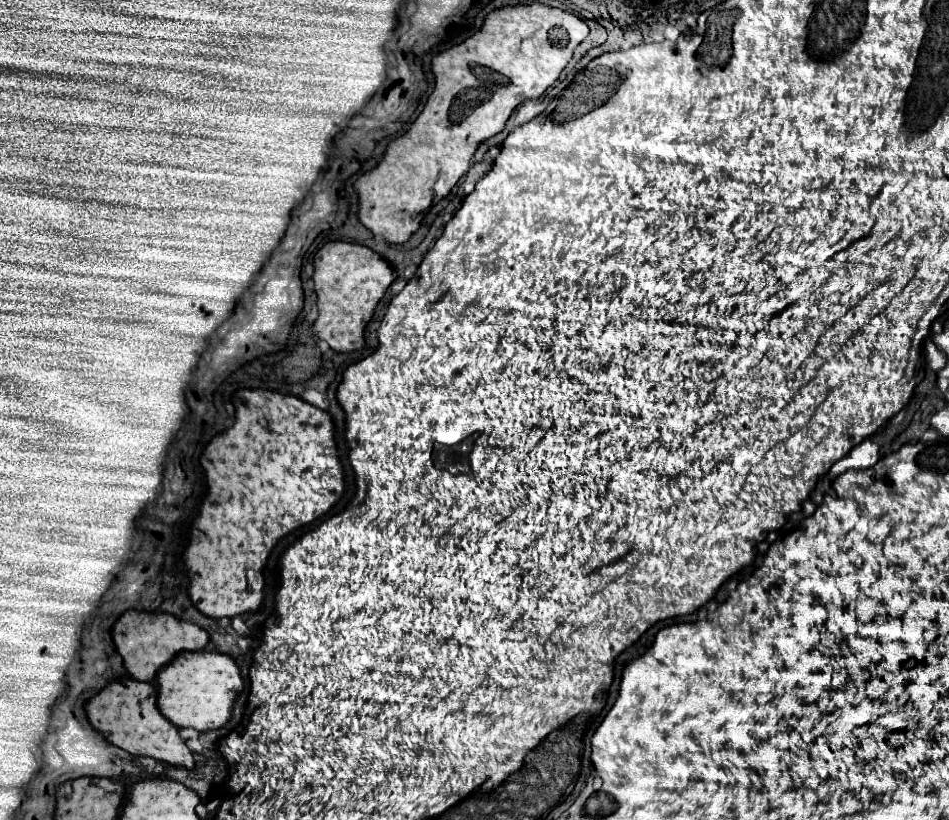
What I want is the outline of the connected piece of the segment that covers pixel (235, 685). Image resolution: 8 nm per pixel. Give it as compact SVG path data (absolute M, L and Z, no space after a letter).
M217 651L179 653L171 665L159 669L153 683L159 689L159 711L175 727L191 727L197 731L223 727L231 717L237 693L243 689L243 679L235 661Z

